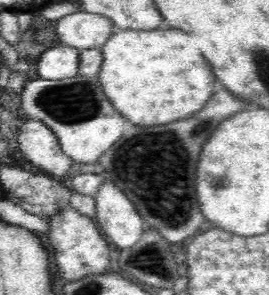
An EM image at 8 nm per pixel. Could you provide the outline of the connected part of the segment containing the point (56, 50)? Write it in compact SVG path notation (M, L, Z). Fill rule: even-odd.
M57 44L47 48L37 63L37 73L43 80L73 78L79 73L80 49Z

